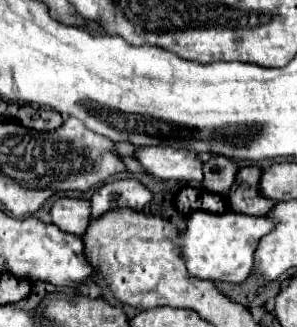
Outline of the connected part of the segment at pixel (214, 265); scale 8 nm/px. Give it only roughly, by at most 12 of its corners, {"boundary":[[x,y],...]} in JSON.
{"boundary":[[187,187],[179,245],[193,277],[243,283],[271,217],[227,211]]}

